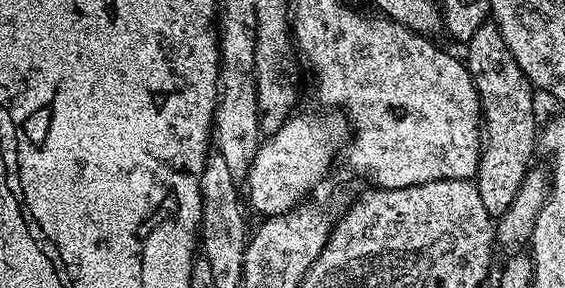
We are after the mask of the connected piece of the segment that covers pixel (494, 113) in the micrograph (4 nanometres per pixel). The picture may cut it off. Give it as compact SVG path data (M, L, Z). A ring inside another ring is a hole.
M487 21L482 27L478 27L471 39L466 43L466 55L464 62L471 73L472 82L478 91L480 101L480 111L482 118L481 145L479 155L479 167L476 169L474 183L478 187L478 195L481 196L486 211L494 219L506 213L510 204L514 201L514 195L518 193L522 179L531 168L531 159L534 151L538 149L538 138L540 134L539 126L536 127L534 117L534 96L535 90L529 83L528 77L518 67L517 60L506 47L505 40L502 39L501 32L498 31L495 22Z

